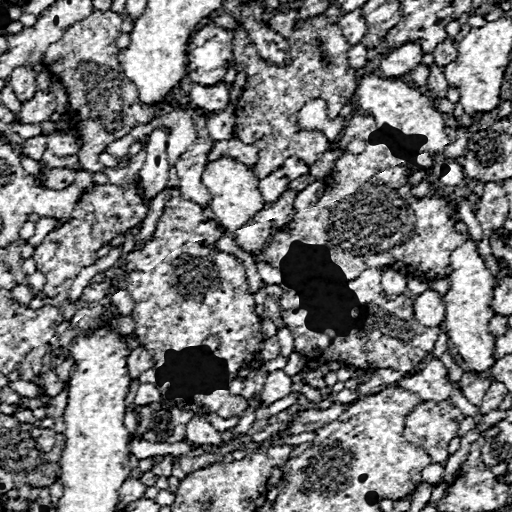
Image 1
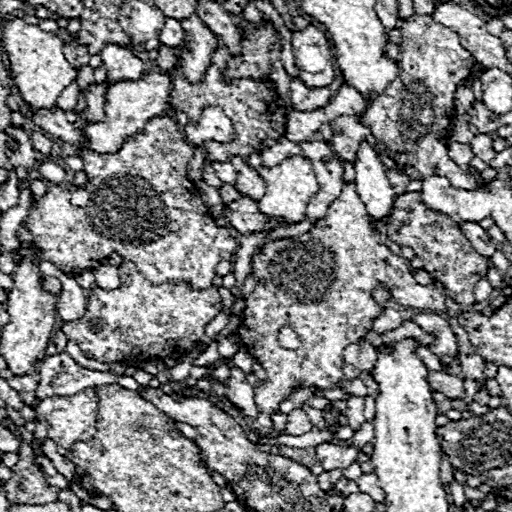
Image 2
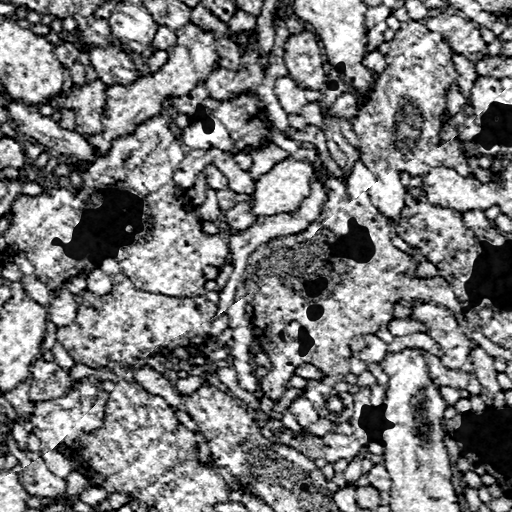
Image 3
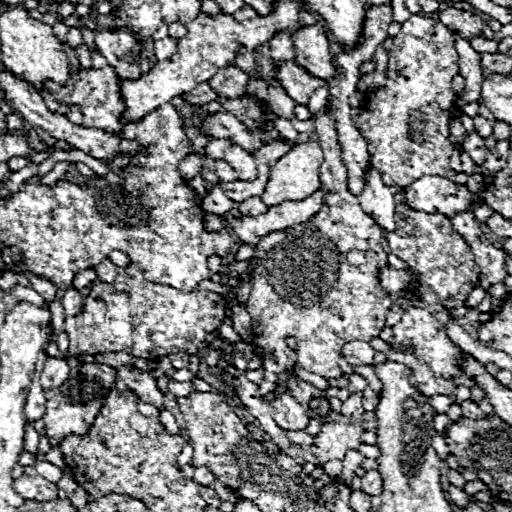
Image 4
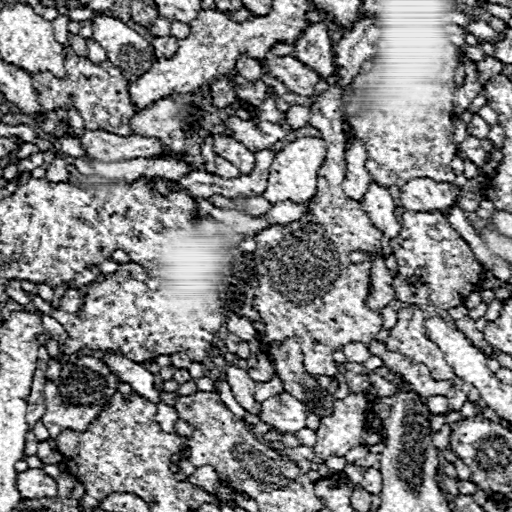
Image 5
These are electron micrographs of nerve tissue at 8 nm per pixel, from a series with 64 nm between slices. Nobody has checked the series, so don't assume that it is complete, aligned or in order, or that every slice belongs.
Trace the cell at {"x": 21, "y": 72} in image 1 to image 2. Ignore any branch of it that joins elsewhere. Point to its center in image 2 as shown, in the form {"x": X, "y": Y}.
{"x": 499, "y": 94}

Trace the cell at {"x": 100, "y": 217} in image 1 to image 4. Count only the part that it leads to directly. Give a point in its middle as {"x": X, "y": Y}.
{"x": 431, "y": 249}

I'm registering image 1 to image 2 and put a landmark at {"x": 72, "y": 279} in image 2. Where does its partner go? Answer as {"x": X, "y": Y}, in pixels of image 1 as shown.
{"x": 428, "y": 285}

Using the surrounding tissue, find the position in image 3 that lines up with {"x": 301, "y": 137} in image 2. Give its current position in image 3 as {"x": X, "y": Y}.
{"x": 293, "y": 144}

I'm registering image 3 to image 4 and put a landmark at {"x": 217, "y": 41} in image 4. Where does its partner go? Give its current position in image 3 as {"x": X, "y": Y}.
{"x": 209, "y": 48}

